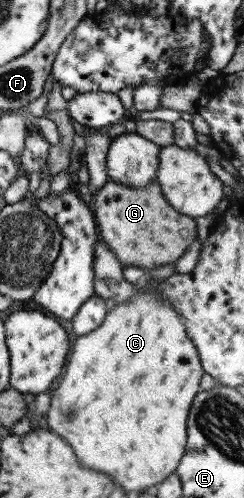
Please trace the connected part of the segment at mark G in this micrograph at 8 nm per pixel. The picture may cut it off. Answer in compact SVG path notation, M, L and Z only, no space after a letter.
M107 176L106 184L89 196L92 215L98 229L98 236L115 256L122 267L139 267L145 271L156 267L175 263L186 251L198 235L195 222L187 216L175 211L164 198L162 190L155 181L143 189L131 189L113 183Z

